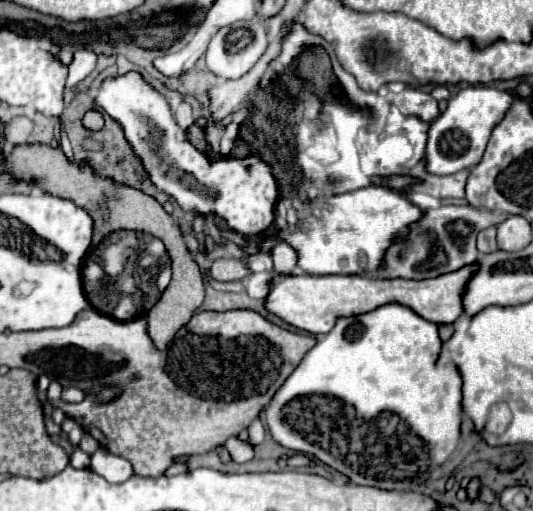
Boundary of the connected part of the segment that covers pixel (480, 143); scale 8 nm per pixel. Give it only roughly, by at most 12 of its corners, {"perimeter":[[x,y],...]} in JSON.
{"perimeter":[[463,87],[429,125],[427,171],[477,165],[513,105]]}

